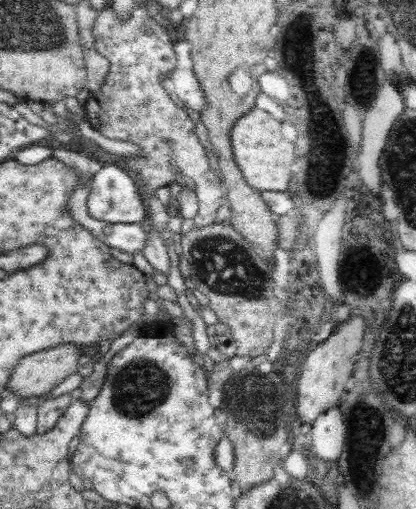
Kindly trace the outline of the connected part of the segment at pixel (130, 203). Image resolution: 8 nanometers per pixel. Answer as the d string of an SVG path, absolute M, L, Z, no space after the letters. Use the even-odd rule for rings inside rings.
M105 164L96 172L90 182L88 206L90 217L94 219L116 223L137 223L146 225L149 221L148 213L142 203L142 194L136 187L134 180L118 164Z

